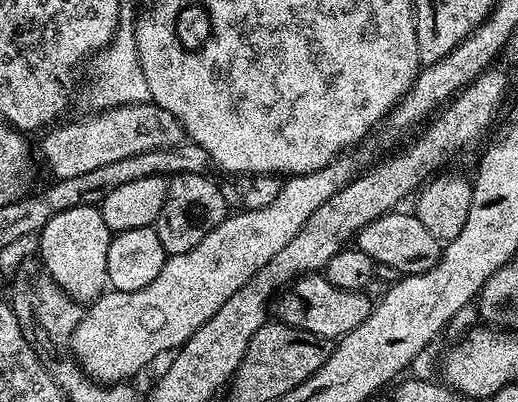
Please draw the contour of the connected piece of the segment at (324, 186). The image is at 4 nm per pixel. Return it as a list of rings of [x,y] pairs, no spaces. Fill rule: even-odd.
[[[355,154],[336,156],[321,170],[284,179],[277,198],[261,210],[239,210],[228,215],[193,250],[168,256],[161,274],[149,286],[132,292],[108,290],[98,300],[90,301],[71,335],[71,349],[83,371],[100,384],[118,384],[162,352],[178,350],[273,254],[289,246],[293,234],[309,222],[309,214],[317,206],[329,202],[337,190],[355,179],[360,171],[359,160],[351,155]]]

